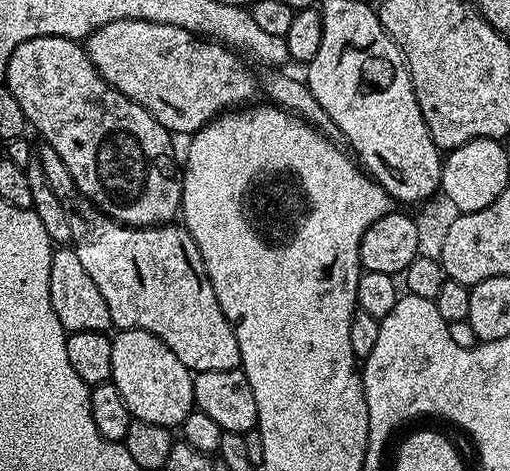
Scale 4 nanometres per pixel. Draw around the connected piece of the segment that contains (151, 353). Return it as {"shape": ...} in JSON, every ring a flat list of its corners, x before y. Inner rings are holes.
{"shape":[[127,328,118,331,112,337,111,346,111,374,113,375,111,383,123,394,123,402,127,402,127,410,135,420,154,423,156,426,176,429,185,421,187,414,194,411,193,402,193,377,183,362,179,362,177,355,169,349,159,337,151,334,147,330,138,328]]}

